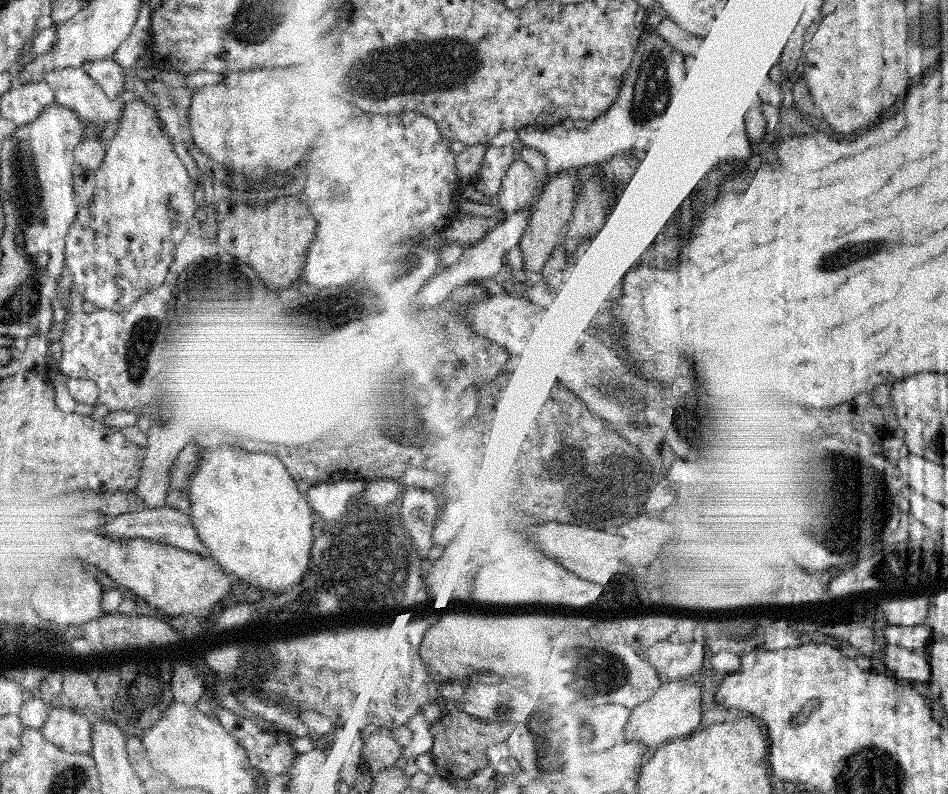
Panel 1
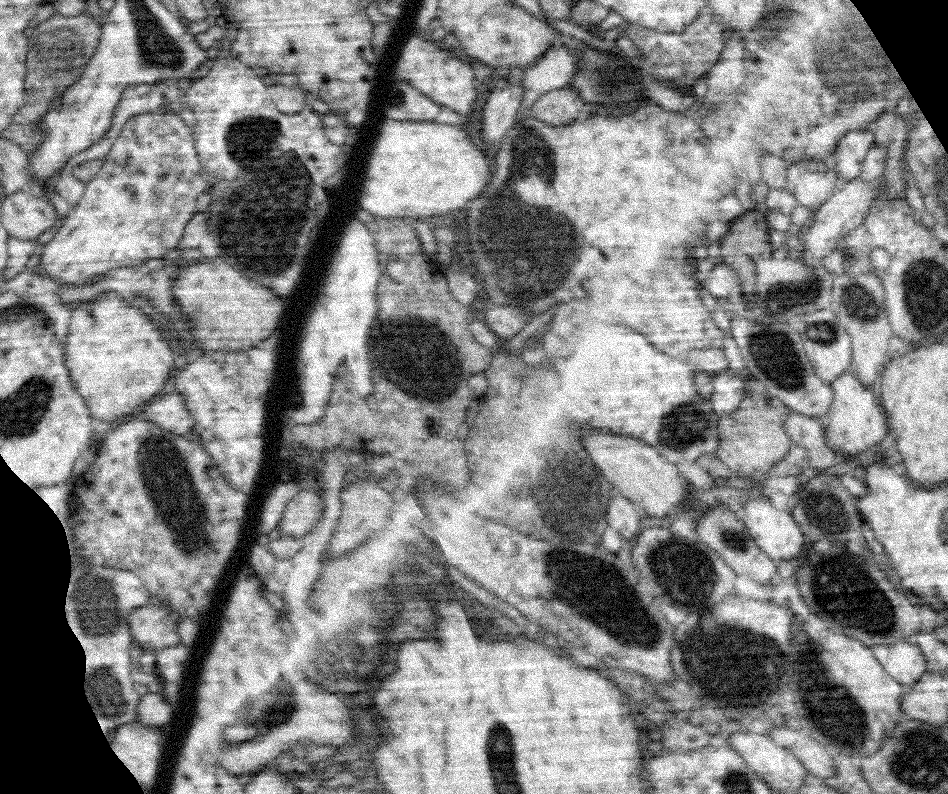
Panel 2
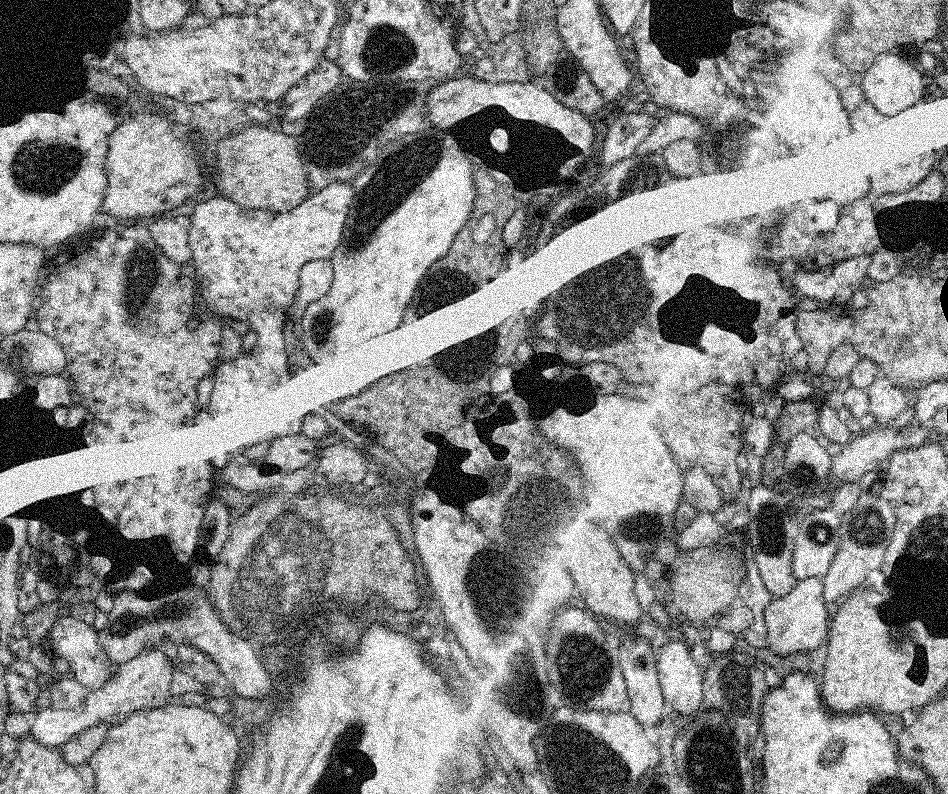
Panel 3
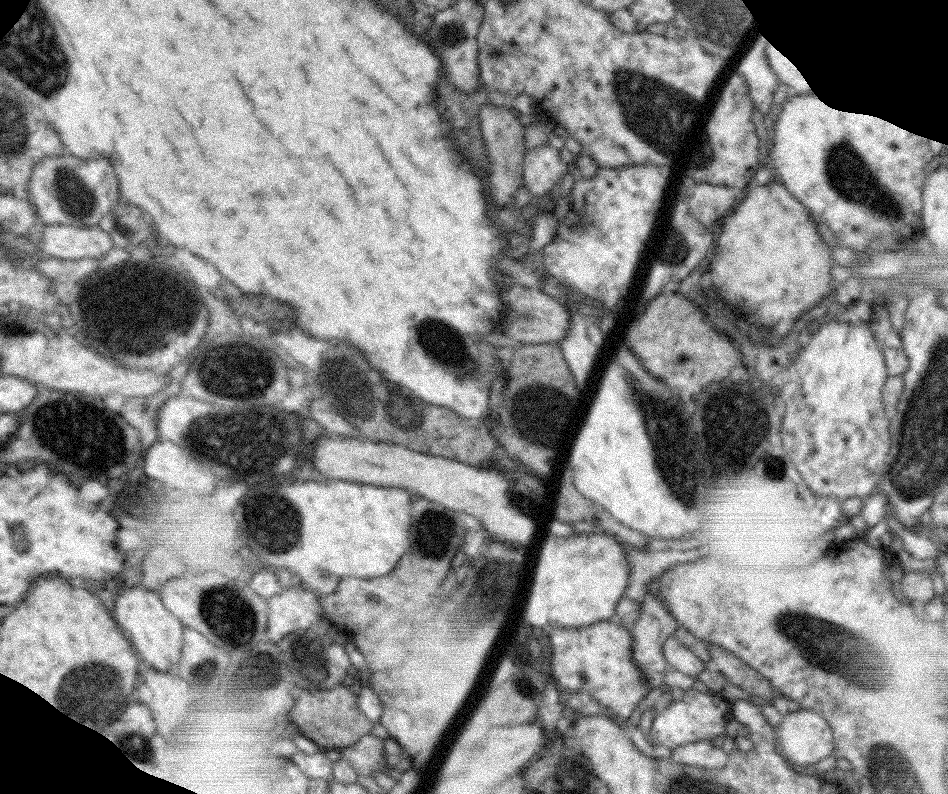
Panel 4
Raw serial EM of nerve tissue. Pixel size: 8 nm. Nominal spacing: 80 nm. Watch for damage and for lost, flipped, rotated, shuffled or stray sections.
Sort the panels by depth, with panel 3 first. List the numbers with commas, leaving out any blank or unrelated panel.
3, 2, 1, 4

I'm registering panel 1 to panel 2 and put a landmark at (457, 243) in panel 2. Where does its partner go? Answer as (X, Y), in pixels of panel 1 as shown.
(332, 503)

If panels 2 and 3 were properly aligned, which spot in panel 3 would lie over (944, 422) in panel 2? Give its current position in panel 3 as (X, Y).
(881, 663)

